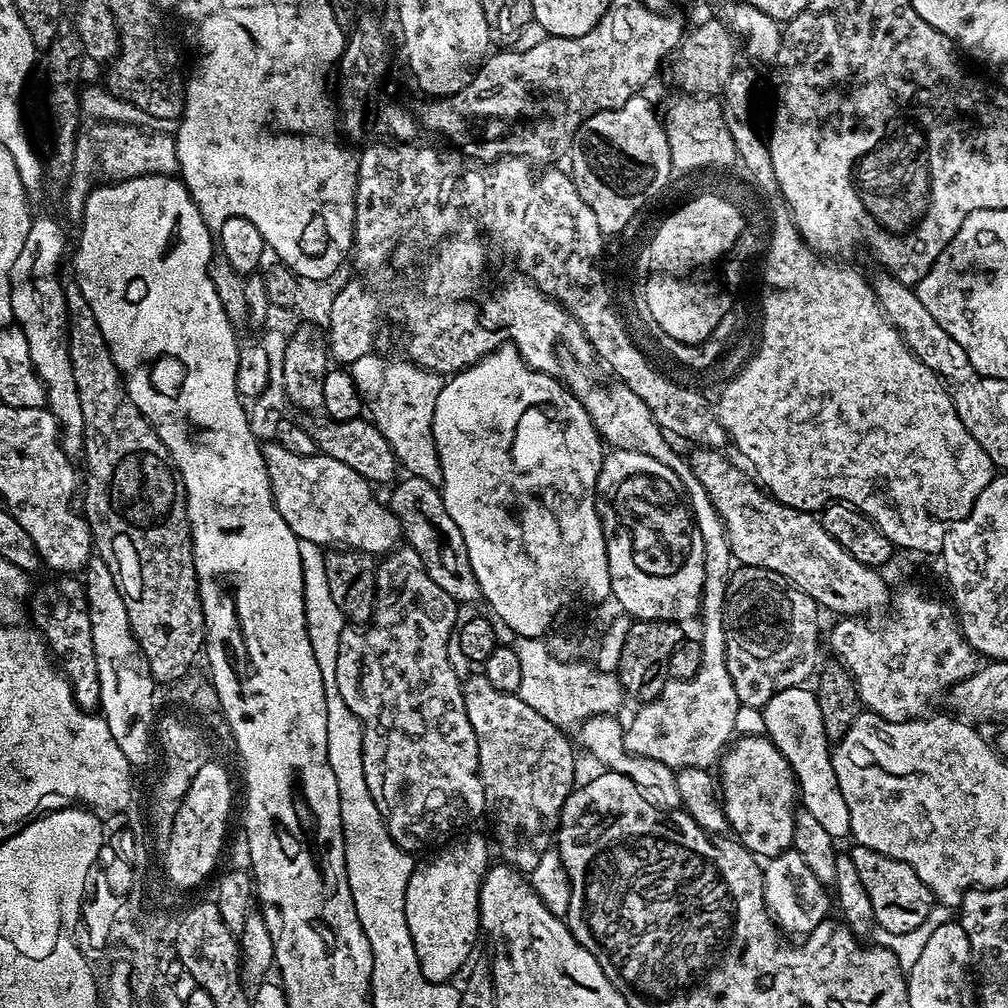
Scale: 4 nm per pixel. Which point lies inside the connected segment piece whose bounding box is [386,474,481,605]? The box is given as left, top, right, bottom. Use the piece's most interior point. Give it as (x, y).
(425, 524)

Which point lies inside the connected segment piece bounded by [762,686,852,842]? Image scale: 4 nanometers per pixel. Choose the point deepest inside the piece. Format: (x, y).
(792, 719)

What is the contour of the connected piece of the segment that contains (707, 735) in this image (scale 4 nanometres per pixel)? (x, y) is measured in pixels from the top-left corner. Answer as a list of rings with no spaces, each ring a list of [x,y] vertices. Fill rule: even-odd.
[[[698,482],[692,484],[692,488],[683,488],[682,492],[686,497],[688,507],[692,509],[692,518],[702,534],[702,546],[704,547],[704,585],[700,595],[698,613],[698,621],[700,620],[698,639],[702,650],[702,666],[698,670],[698,674],[694,674],[694,678],[669,679],[662,694],[658,694],[658,698],[641,703],[637,707],[640,709],[637,710],[636,717],[624,728],[624,744],[629,753],[635,756],[645,756],[648,759],[656,759],[673,770],[681,768],[711,769],[721,759],[726,745],[733,739],[732,731],[736,728],[736,715],[742,712],[740,699],[734,690],[734,682],[730,678],[730,670],[726,666],[726,630],[724,629],[726,586],[734,571],[734,561],[728,535],[724,532],[724,524],[720,520],[720,515],[714,510],[714,502],[710,502],[710,498],[706,494],[706,486],[702,486],[702,482]]]

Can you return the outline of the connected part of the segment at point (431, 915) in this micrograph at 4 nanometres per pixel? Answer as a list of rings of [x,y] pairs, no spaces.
[[[472,832],[453,844],[445,843],[440,853],[424,865],[413,867],[406,886],[406,926],[414,942],[418,966],[430,982],[443,984],[469,963],[480,927],[480,887],[490,867],[488,840]]]

